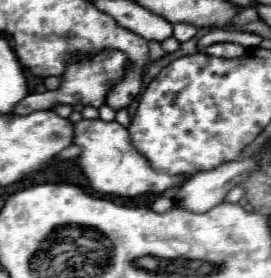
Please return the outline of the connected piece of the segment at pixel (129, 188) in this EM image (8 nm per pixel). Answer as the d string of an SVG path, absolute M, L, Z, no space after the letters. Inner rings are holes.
M82 119L80 123L74 125L74 143L80 145L82 149L78 157L78 165L82 173L88 177L90 187L94 191L108 195L122 195L122 197L136 197L144 193L162 195L168 189L182 187L182 183L186 181L186 175L170 175L164 171L154 171L154 167L146 163L146 157L134 151L128 129L124 129L116 121L106 123L102 119L94 119L94 121Z

